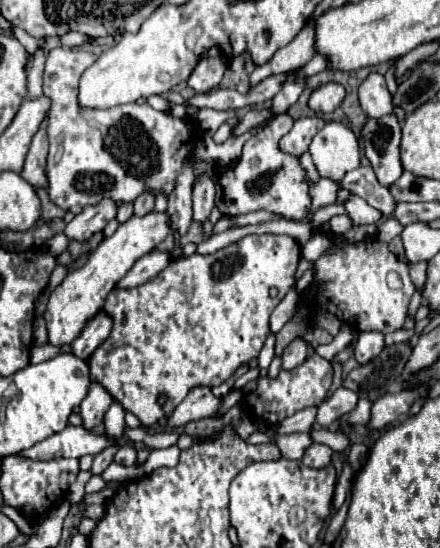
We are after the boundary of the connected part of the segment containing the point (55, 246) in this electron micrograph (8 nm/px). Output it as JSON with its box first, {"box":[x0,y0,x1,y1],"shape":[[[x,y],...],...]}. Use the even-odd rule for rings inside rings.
{"box":[45,236,69,254],"shape":[[[53,236],[53,238],[49,238],[47,242],[45,242],[45,250],[49,252],[49,254],[61,254],[65,248],[67,248],[67,244],[69,244],[69,240],[67,240],[67,236]]]}

